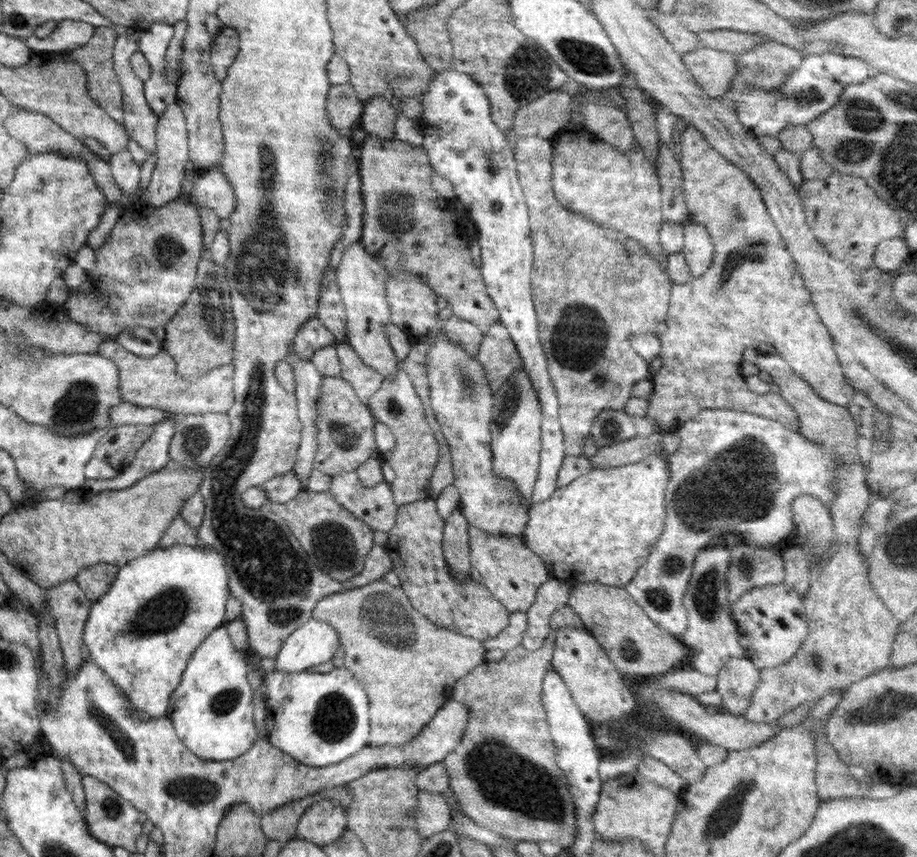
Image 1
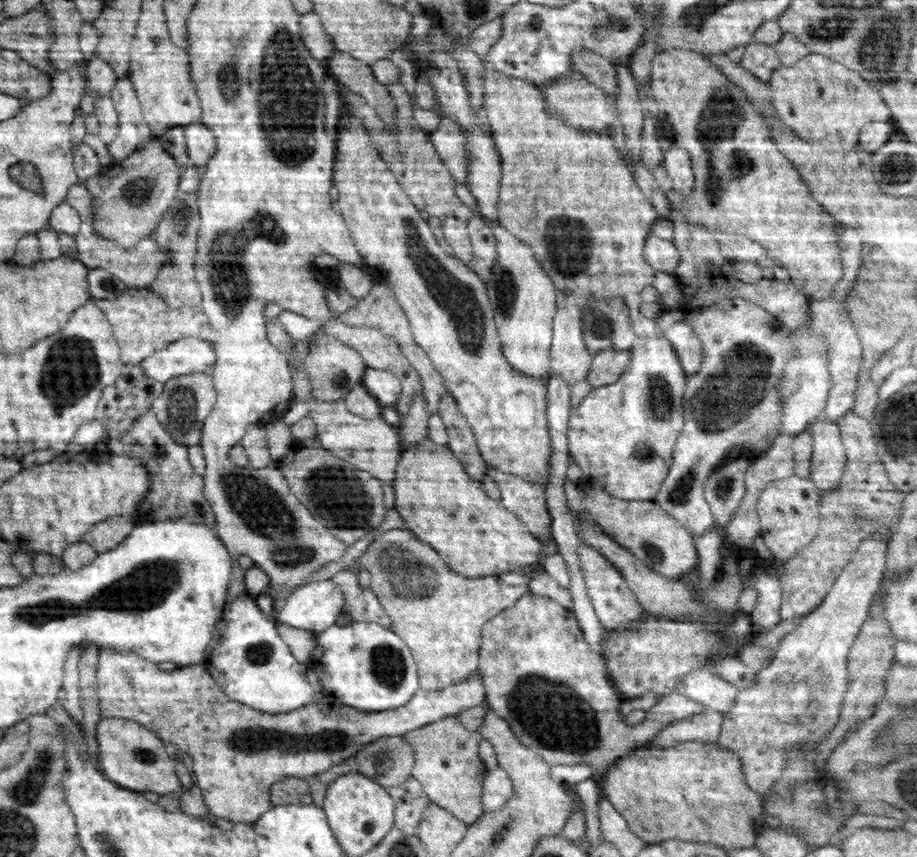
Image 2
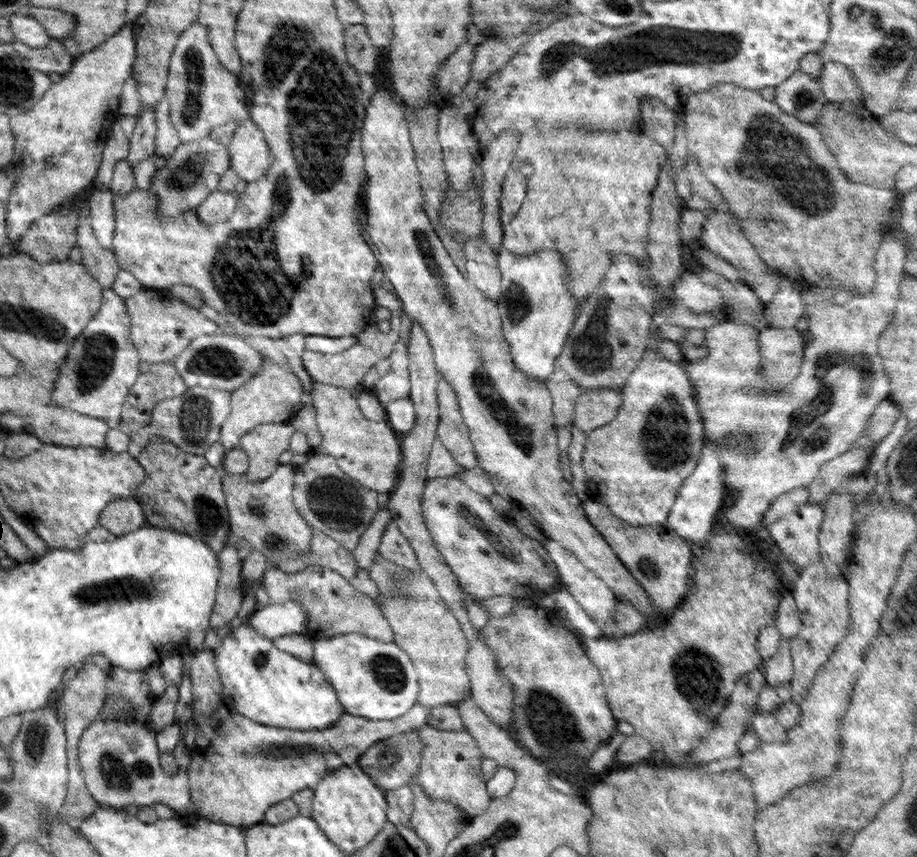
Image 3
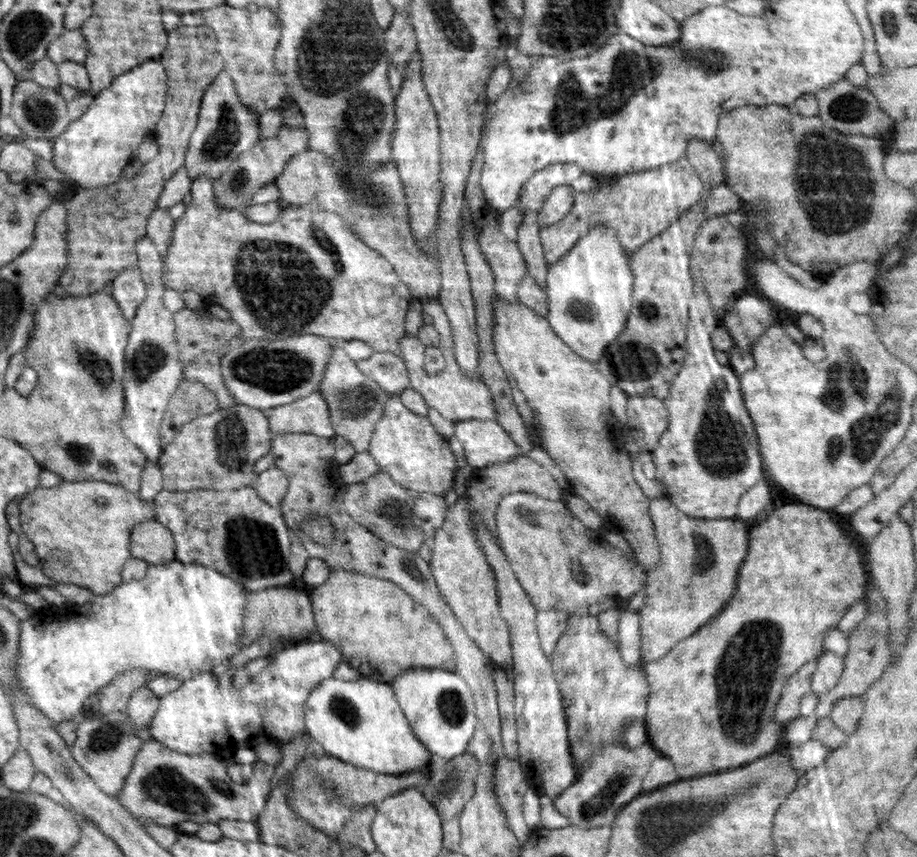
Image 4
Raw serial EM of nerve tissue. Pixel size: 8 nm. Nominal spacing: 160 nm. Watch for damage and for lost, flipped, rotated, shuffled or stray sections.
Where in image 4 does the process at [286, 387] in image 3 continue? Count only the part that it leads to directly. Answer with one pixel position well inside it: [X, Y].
[308, 415]

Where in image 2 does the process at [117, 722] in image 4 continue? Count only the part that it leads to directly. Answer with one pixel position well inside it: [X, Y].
[18, 818]

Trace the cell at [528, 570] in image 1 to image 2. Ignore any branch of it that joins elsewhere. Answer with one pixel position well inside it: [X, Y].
[526, 500]

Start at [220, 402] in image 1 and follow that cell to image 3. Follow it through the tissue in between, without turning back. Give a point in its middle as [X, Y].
[163, 325]

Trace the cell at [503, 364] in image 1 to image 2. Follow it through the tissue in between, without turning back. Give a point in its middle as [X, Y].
[486, 250]

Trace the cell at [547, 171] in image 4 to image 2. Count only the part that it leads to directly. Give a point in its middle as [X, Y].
[567, 193]

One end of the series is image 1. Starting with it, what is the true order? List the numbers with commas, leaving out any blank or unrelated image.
1, 2, 3, 4

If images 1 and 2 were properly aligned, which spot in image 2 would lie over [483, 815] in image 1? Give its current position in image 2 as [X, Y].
[534, 756]

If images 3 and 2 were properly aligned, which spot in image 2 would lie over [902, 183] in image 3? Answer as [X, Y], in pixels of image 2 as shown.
[862, 139]

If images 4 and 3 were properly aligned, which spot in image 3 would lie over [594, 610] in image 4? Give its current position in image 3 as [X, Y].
[532, 595]

